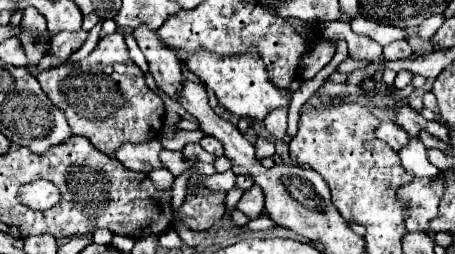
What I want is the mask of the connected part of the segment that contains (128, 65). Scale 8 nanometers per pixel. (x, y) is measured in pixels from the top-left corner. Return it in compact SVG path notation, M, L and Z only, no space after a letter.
M118 32L98 40L96 48L84 60L80 60L80 62L64 62L60 66L54 66L54 68L48 68L48 70L40 72L36 78L38 78L44 94L58 108L64 110L72 132L76 136L88 138L104 154L112 154L124 142L140 144L140 142L146 142L150 138L160 136L160 130L162 130L162 124L164 124L164 114L166 114L164 102L156 92L152 92L146 86L144 72L128 58L124 36L118 34Z

